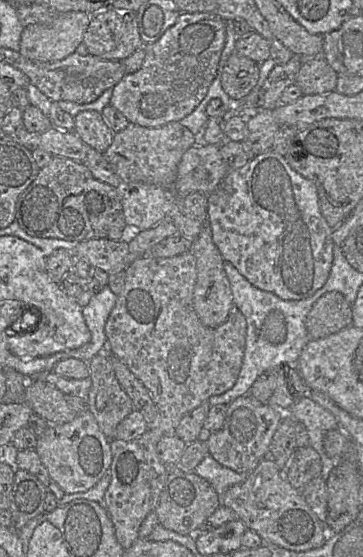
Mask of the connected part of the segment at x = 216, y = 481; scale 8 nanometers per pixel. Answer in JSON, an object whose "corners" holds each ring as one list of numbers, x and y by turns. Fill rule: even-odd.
{"corners":[[208,454,196,467,194,471,198,476,204,478,207,480,214,490,217,492,217,494,220,496,220,503,221,503,221,496,230,488,231,486,235,484,242,483,246,480,248,474,243,473,237,473,234,470,227,468,225,466,222,466,219,464,210,454]]}

